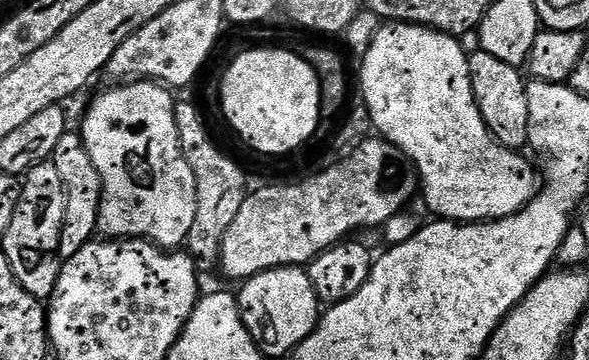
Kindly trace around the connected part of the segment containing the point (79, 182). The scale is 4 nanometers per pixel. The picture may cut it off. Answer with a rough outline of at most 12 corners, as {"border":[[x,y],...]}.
{"border":[[80,132],[51,158],[65,188],[61,251],[97,233],[103,186]]}

